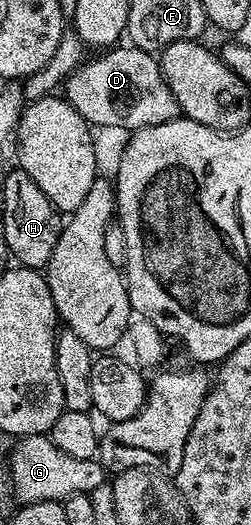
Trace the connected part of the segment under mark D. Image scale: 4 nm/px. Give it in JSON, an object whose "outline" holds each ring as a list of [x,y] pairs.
{"outline":[[[110,47],[105,50],[103,57],[98,57],[95,61],[87,60],[75,69],[64,82],[64,99],[75,109],[81,117],[86,120],[86,124],[91,127],[103,125],[106,129],[126,129],[133,131],[152,127],[160,123],[175,121],[180,116],[180,110],[168,83],[162,74],[162,66],[159,58],[153,53],[143,49],[133,47]]]}

